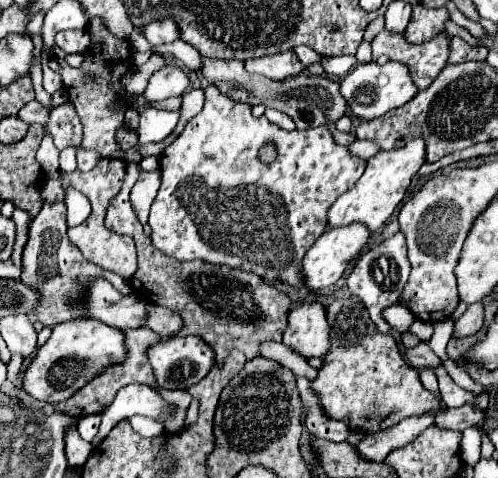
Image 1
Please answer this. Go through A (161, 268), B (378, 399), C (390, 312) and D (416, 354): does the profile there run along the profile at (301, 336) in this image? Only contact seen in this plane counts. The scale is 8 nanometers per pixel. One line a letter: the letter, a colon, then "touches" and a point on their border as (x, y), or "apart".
A: touches (285, 326)
B: touches (329, 332)
C: apart
D: apart

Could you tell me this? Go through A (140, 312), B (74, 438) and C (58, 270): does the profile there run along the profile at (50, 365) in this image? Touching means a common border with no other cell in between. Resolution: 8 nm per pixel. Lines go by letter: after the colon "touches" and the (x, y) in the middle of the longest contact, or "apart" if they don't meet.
A: touches (106, 323)
B: apart
C: touches (71, 320)

